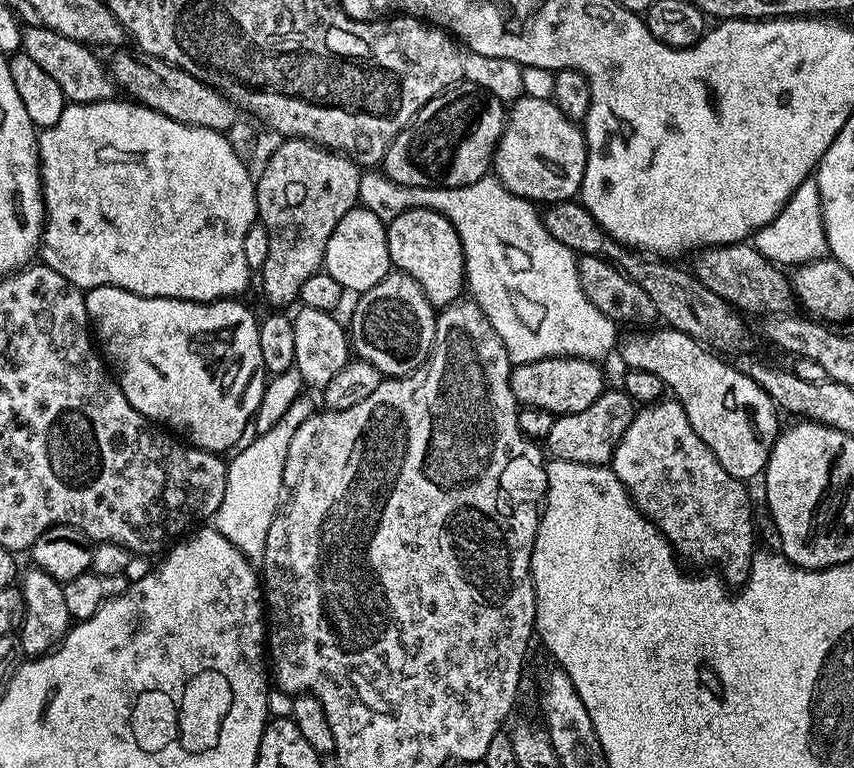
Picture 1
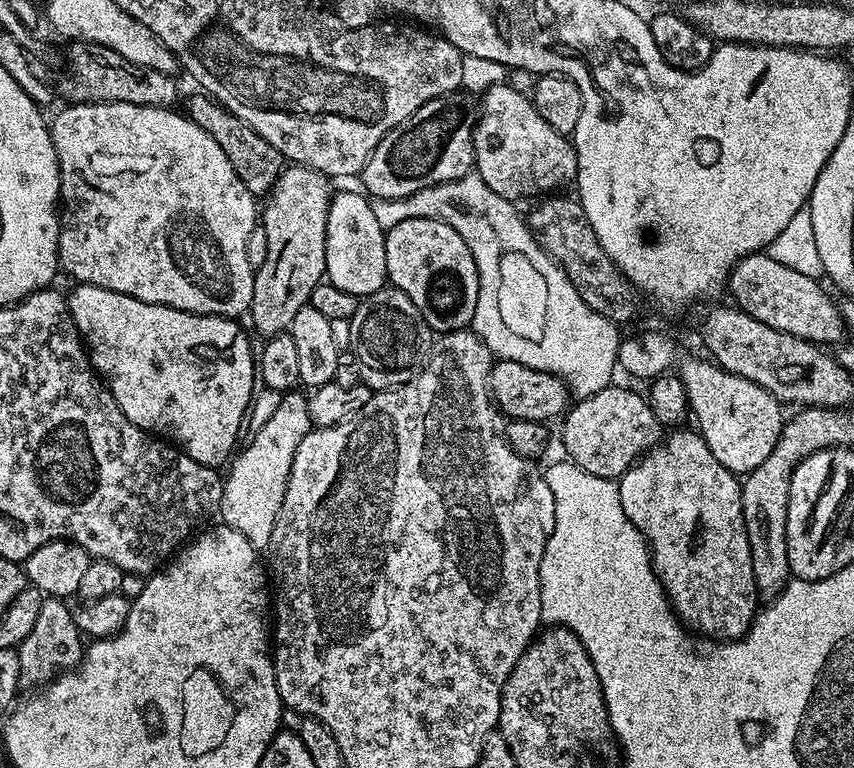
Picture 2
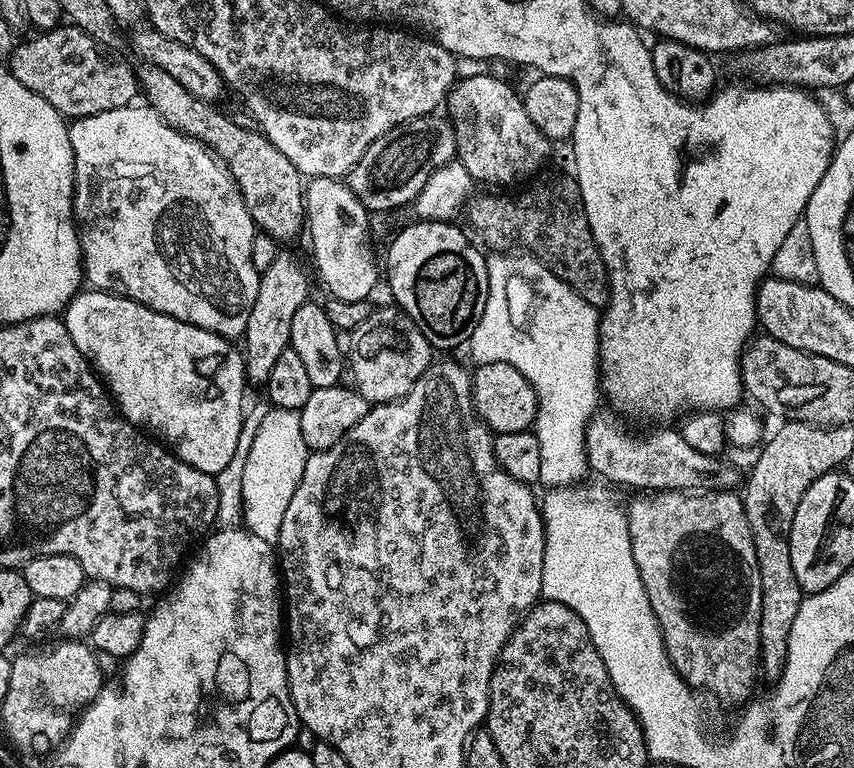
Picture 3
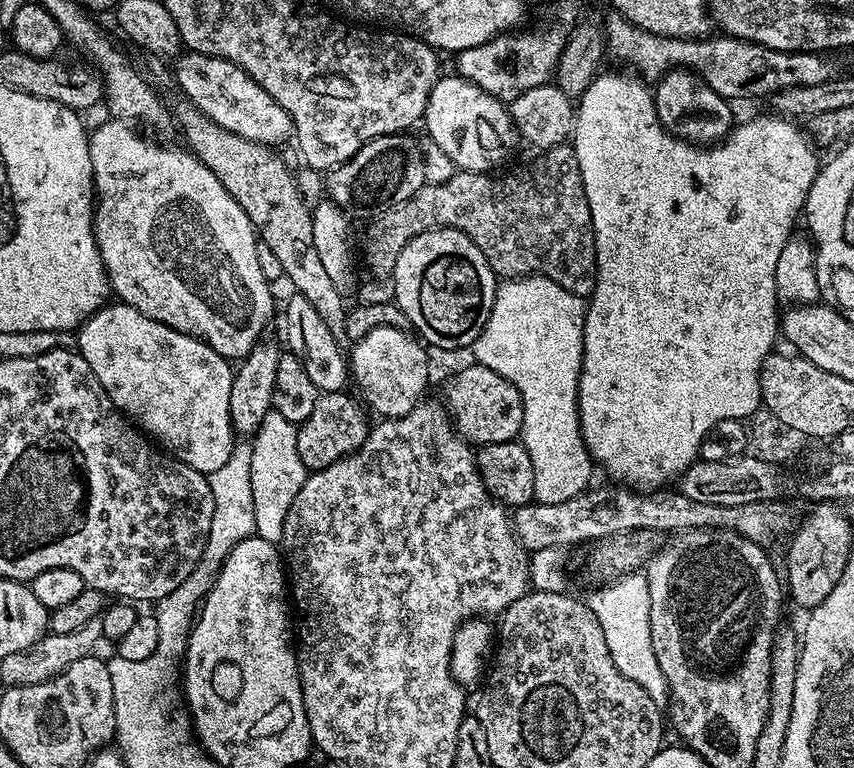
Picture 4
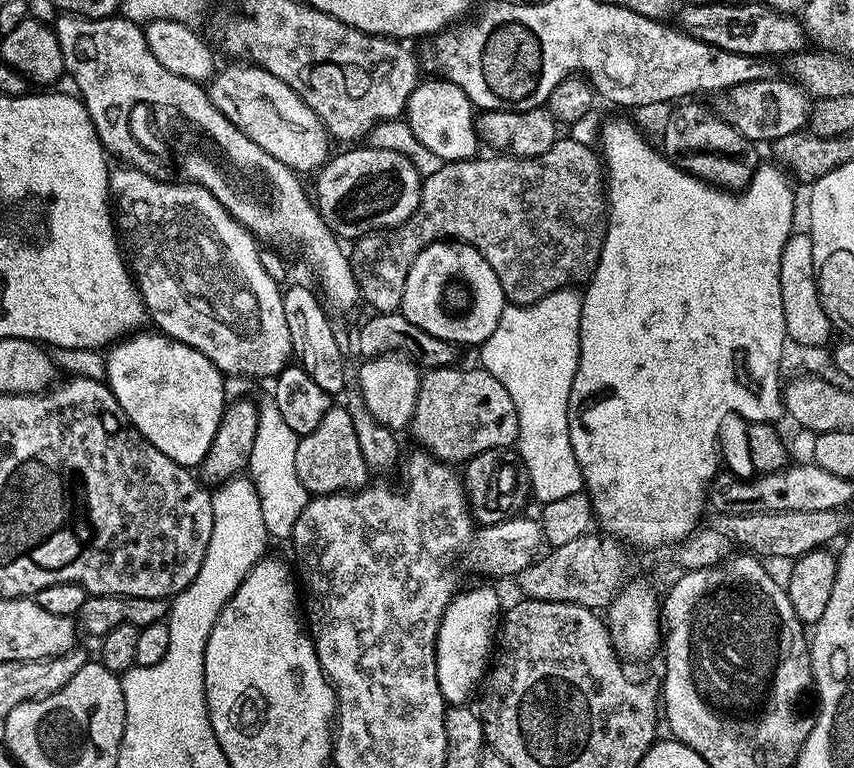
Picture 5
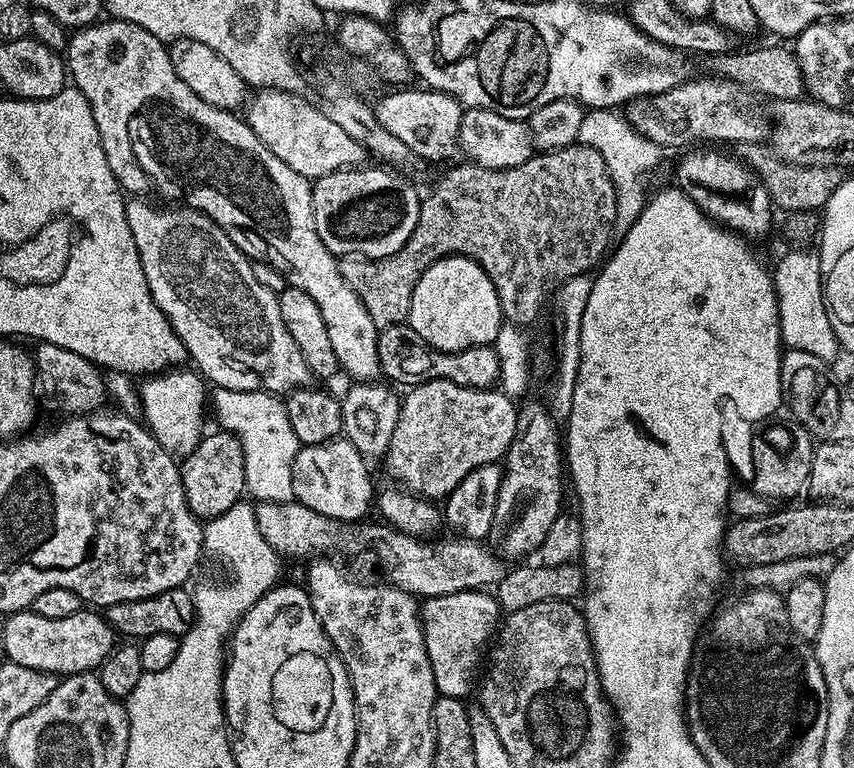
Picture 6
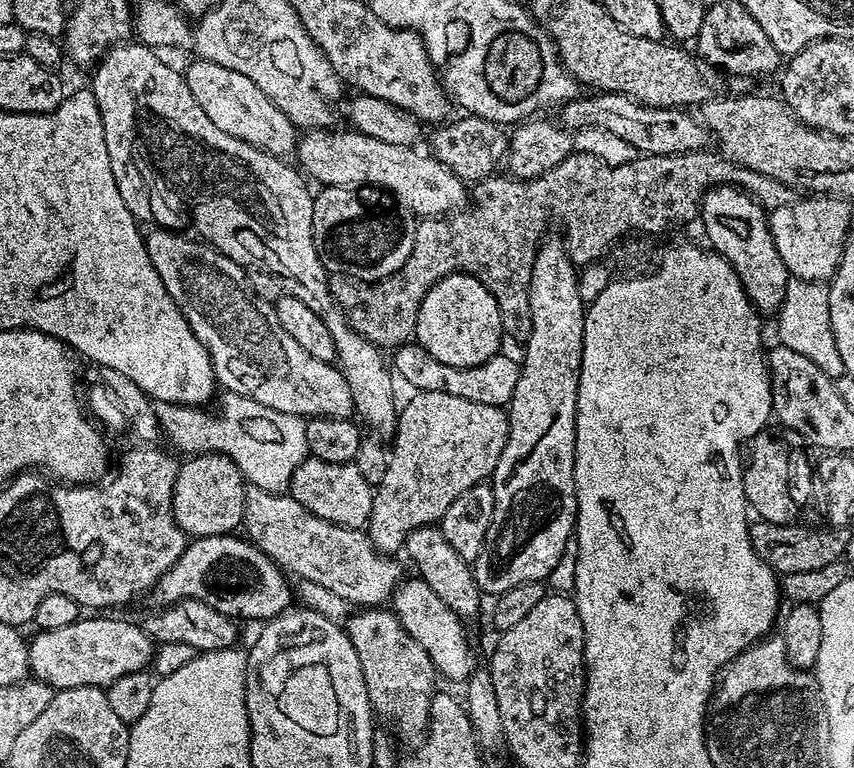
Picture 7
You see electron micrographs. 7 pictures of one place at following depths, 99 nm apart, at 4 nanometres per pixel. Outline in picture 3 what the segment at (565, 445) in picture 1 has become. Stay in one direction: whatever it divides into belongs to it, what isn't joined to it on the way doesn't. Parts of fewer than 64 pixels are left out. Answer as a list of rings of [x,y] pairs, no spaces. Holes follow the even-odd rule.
[[[597,411],[585,430],[585,452],[588,466],[604,480],[621,484],[624,488],[640,490],[671,490],[692,492],[693,490],[732,490],[741,483],[742,472],[724,458],[700,454],[686,442],[681,433],[672,426],[660,426],[645,436],[635,436],[615,411]]]

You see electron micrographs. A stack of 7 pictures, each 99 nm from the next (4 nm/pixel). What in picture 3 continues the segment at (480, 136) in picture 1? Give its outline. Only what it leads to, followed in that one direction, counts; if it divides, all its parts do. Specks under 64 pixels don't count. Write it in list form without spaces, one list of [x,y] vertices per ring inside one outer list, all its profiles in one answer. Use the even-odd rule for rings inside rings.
[[[444,114],[419,116],[392,128],[382,138],[374,138],[366,154],[349,170],[346,183],[369,213],[388,212],[403,204],[411,205],[430,174],[450,163],[455,154],[456,135],[451,119]]]

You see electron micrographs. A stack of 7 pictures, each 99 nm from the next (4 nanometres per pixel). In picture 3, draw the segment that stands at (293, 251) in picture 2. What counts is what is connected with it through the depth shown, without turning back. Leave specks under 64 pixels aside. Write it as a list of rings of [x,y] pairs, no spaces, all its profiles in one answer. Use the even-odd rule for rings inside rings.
[[[277,251],[270,270],[260,273],[258,294],[254,298],[250,322],[246,322],[242,337],[244,374],[249,385],[267,385],[270,370],[274,370],[274,362],[278,362],[282,350],[290,347],[290,325],[294,322],[294,314],[298,306],[309,303],[309,300],[308,276],[299,258],[292,252]]]

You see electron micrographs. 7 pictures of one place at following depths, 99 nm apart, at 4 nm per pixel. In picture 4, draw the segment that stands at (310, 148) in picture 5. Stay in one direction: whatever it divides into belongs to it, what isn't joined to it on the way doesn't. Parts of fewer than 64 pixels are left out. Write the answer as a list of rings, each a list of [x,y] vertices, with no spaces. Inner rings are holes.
[[[185,51],[175,61],[174,80],[192,104],[205,116],[212,119],[223,130],[249,139],[250,142],[279,146],[283,140],[291,141],[294,136],[292,119],[246,70],[242,70],[234,62],[223,60],[217,56],[204,56],[200,52]]]

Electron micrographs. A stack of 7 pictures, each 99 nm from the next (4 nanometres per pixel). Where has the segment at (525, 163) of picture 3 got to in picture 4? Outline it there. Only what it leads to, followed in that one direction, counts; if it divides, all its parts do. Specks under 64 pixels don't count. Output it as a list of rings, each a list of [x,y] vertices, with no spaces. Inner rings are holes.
[[[459,74],[451,75],[441,75],[434,90],[430,90],[422,121],[423,127],[428,127],[427,139],[436,144],[459,171],[491,173],[511,158],[518,145],[512,118],[505,101],[486,94],[486,90],[474,86]]]

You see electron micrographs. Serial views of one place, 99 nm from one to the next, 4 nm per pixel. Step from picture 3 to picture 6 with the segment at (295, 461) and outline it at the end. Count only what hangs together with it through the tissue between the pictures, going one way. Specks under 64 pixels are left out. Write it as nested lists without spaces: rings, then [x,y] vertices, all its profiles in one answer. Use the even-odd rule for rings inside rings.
[[[213,387],[210,392],[210,408],[216,411],[221,429],[233,432],[239,438],[244,451],[246,478],[244,483],[257,501],[289,503],[294,497],[292,467],[301,450],[300,439],[294,434],[294,426],[286,414],[284,400],[270,392],[247,392]]]

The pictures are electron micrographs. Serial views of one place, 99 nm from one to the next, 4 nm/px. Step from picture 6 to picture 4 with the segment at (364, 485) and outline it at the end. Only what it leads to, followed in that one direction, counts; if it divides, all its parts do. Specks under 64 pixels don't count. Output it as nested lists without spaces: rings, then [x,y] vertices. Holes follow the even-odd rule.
[[[347,391],[323,393],[318,402],[314,402],[314,411],[310,418],[306,418],[306,422],[302,422],[296,429],[298,458],[302,458],[305,468],[312,472],[318,472],[344,456],[352,455],[368,438],[370,423],[364,417],[365,409],[358,403],[355,395],[348,395]]]

